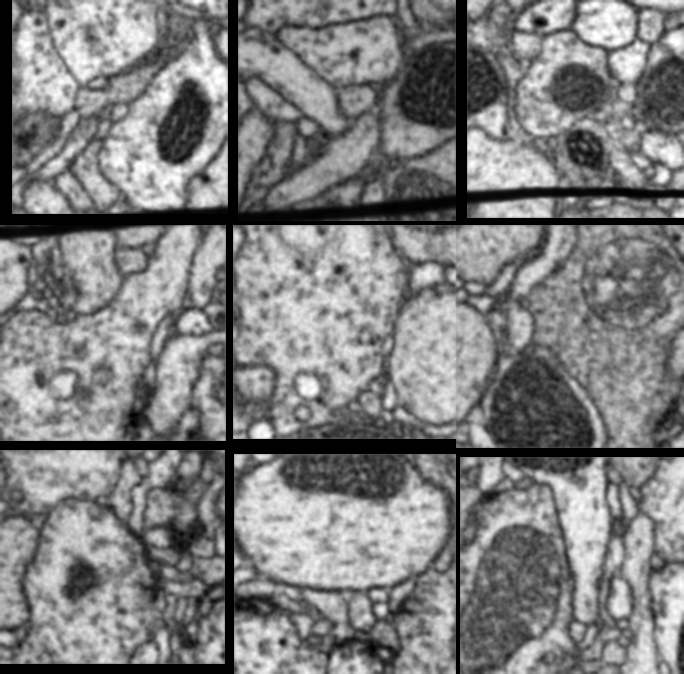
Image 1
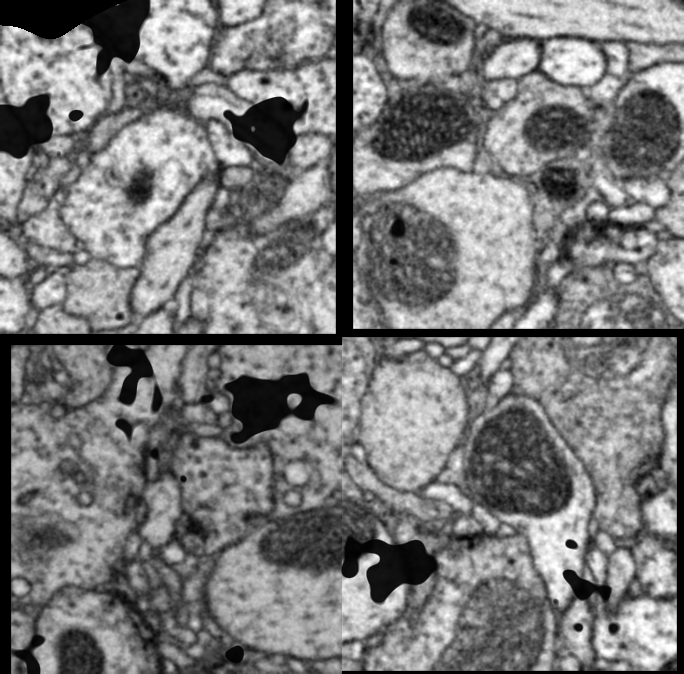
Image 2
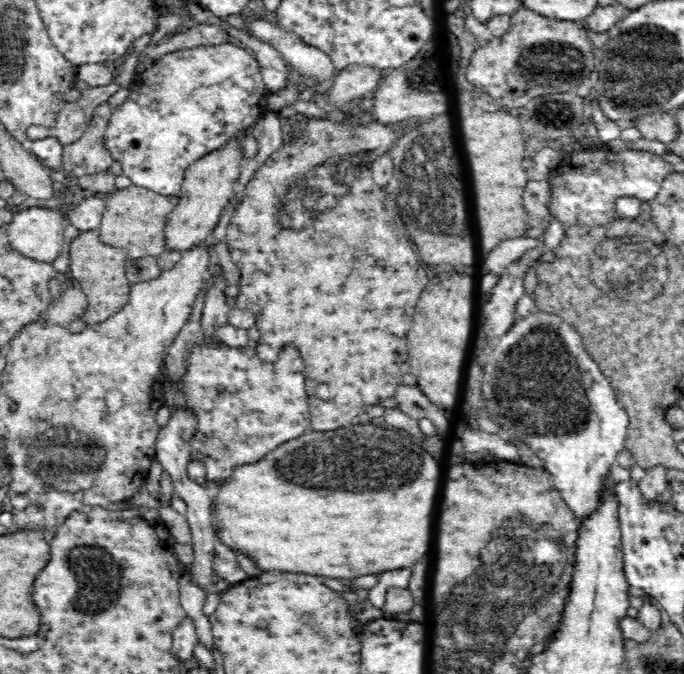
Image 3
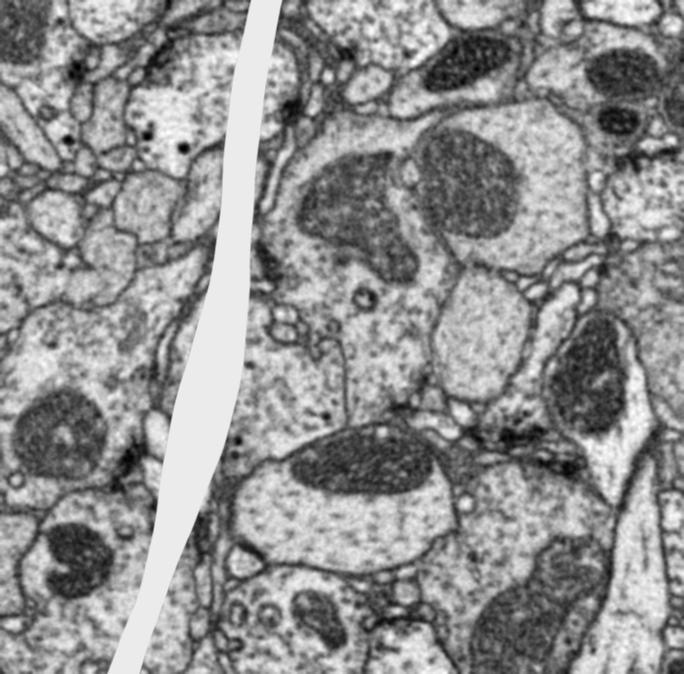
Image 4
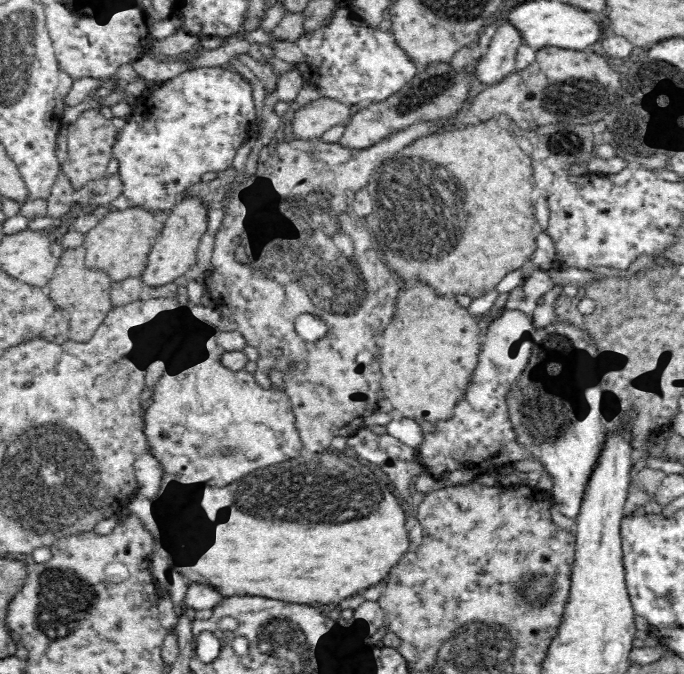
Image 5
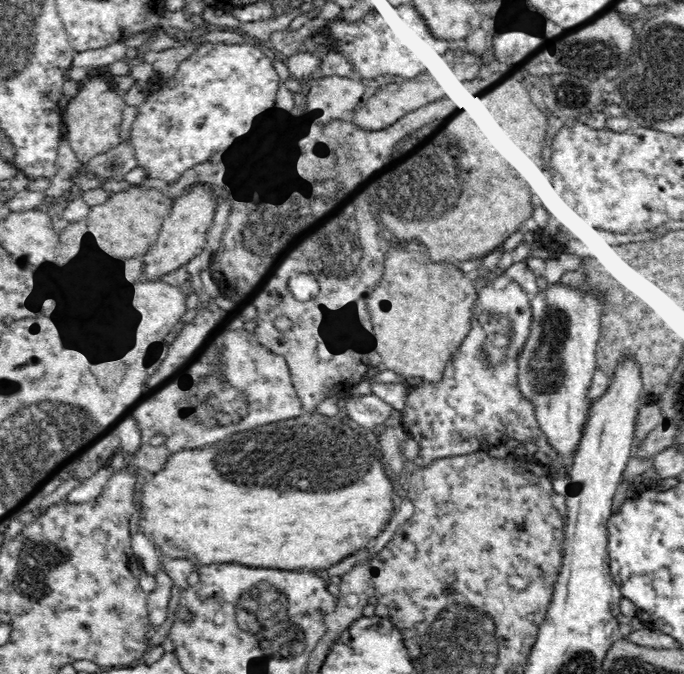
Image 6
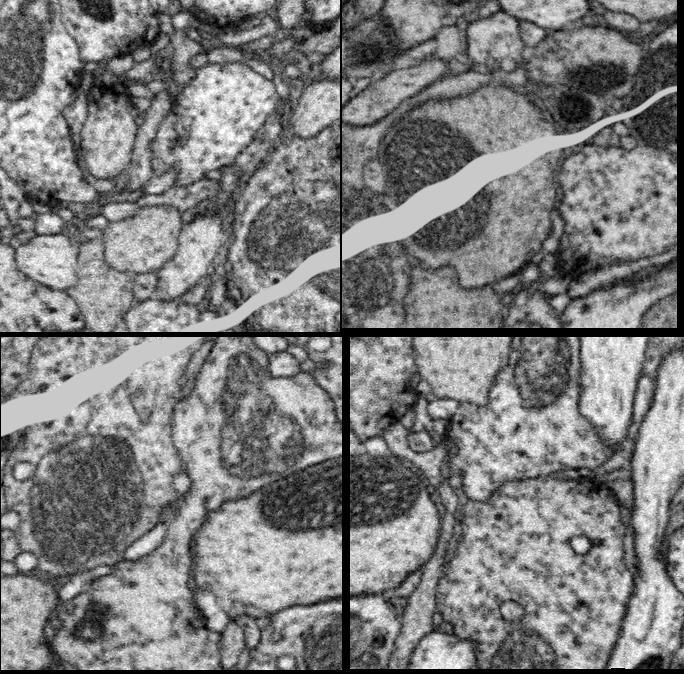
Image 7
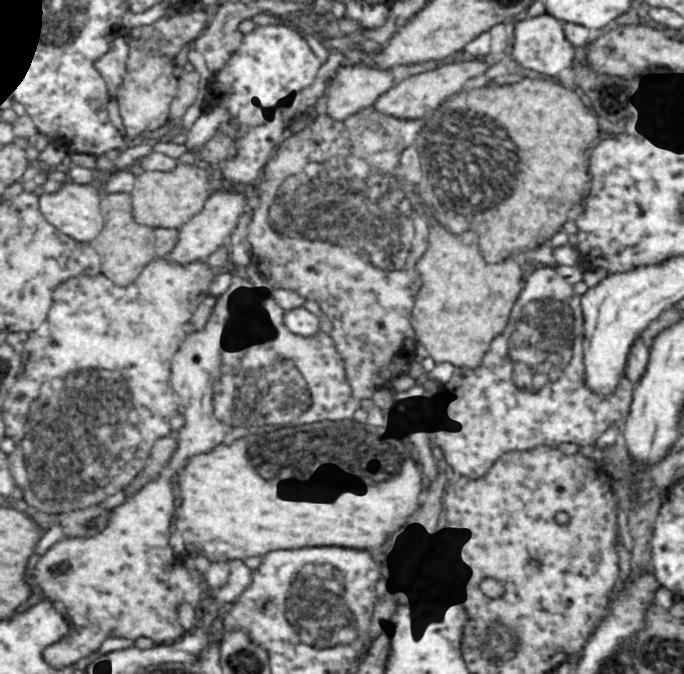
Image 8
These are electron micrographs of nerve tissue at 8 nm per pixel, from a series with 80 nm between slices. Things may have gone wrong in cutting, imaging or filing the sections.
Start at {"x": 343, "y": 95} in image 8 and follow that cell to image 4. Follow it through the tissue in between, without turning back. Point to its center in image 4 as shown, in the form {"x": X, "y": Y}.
{"x": 365, "y": 85}

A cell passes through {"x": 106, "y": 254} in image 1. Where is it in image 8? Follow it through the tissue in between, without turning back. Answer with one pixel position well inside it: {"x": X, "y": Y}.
{"x": 125, "y": 248}

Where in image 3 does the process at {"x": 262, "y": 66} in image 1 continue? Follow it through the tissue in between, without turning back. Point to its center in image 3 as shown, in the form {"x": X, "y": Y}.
{"x": 308, "y": 62}

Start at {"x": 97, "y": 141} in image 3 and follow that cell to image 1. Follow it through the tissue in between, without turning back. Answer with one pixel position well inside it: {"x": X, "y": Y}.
{"x": 85, "y": 169}

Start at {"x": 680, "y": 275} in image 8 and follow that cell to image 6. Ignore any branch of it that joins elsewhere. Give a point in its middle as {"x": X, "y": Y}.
{"x": 554, "y": 371}

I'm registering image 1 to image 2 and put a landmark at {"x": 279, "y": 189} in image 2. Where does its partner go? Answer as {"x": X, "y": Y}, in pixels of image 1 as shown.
{"x": 318, "y": 144}

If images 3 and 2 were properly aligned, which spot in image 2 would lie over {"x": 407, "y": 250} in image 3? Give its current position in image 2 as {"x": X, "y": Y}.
{"x": 375, "y": 315}

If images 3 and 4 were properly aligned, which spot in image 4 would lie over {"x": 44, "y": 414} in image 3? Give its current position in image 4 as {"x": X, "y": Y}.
{"x": 47, "y": 394}

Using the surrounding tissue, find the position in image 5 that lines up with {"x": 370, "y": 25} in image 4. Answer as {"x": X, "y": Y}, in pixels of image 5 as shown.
{"x": 330, "y": 56}

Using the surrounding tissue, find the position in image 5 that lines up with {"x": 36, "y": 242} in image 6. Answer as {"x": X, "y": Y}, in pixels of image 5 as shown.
{"x": 33, "y": 264}

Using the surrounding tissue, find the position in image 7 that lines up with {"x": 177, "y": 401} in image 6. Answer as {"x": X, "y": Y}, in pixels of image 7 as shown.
{"x": 230, "y": 449}

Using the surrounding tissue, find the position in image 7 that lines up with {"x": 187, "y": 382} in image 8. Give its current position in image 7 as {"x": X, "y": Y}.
{"x": 184, "y": 439}

